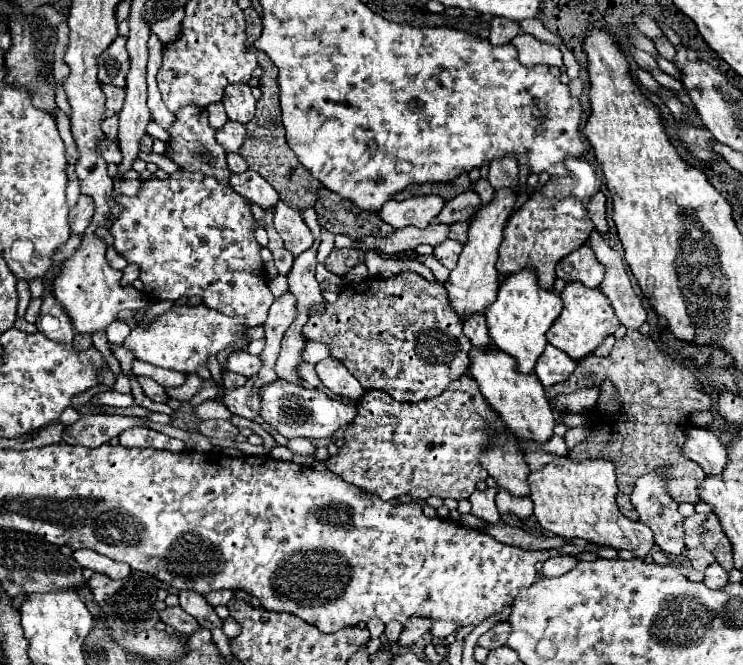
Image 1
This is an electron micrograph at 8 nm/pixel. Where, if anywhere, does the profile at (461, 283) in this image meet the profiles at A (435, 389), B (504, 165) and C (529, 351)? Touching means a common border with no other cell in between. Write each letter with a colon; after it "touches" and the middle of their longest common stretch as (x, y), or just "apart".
A: touches (451, 303)
B: touches (506, 187)
C: touches (495, 297)

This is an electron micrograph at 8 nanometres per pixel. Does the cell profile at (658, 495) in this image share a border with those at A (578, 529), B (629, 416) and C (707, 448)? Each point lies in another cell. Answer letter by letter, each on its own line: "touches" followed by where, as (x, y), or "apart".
A: touches (649, 528)
B: touches (665, 489)
C: apart

